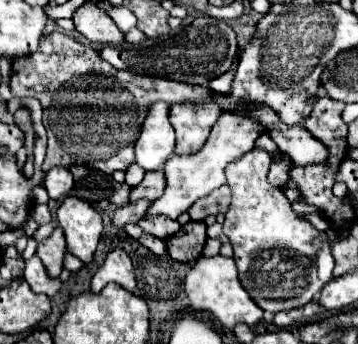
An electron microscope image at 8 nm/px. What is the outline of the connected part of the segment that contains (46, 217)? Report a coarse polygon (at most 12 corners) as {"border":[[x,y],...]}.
{"border":[[35,204],[32,218],[39,224],[52,220],[47,204]]}

